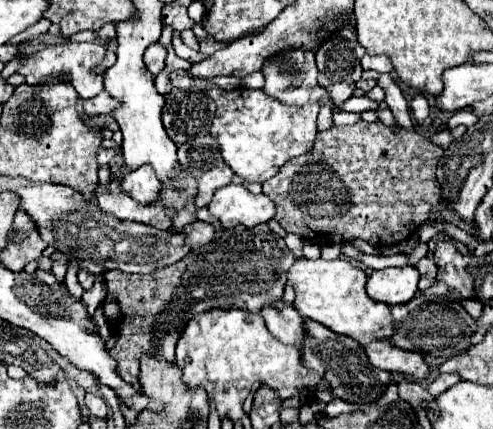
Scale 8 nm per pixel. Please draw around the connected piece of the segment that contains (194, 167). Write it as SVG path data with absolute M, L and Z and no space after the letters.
M195 137L179 147L179 163L197 181L197 197L193 199L197 207L205 207L213 191L229 185L233 171L225 165L219 145L213 137Z

